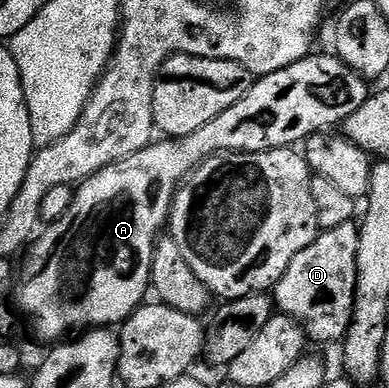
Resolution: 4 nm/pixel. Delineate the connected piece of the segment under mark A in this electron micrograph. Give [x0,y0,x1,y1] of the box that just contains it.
[17,54,371,346]

